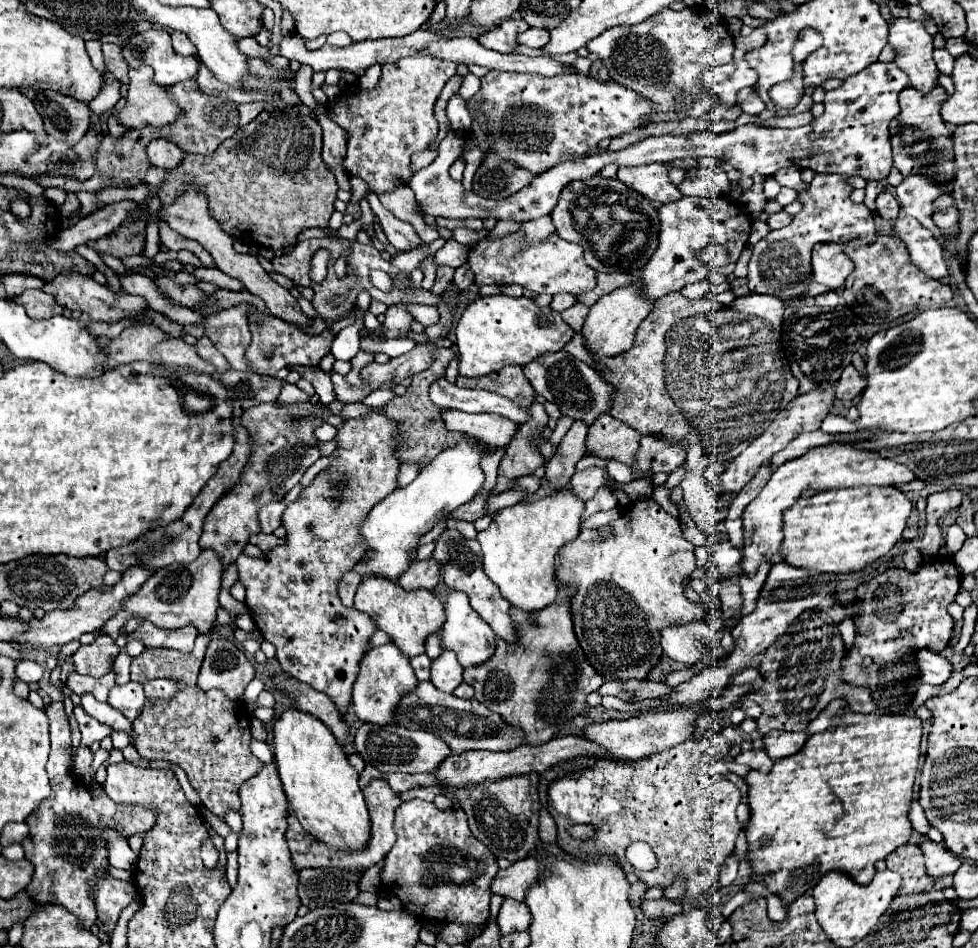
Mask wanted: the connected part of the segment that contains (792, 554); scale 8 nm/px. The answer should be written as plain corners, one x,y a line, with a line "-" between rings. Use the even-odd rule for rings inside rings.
853,487
821,491
809,499
799,499
783,513
783,545
781,559
793,567
815,569
817,573
857,573
869,563
887,555
899,541
905,521
911,513
911,501
895,487

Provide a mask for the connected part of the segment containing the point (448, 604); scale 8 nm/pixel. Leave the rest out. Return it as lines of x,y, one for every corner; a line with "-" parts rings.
449,591
447,601
445,601
445,611
447,611
447,621
441,631
443,651
455,651
459,665
463,669
489,661
489,657
495,653
497,635
493,635
493,629
477,615
477,611
473,611
467,595
463,591

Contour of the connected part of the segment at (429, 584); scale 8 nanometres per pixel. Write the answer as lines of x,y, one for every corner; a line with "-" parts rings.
435,559
413,561
411,567
399,577
399,585
405,591
415,591
415,589
433,591
439,579
441,579
441,565
435,563

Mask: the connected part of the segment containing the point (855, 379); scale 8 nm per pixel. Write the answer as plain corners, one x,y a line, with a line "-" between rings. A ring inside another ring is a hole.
847,365
841,379
837,381
837,399
855,399
863,393
865,387
867,379
853,365

